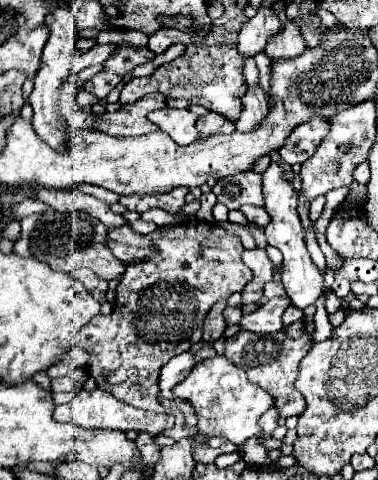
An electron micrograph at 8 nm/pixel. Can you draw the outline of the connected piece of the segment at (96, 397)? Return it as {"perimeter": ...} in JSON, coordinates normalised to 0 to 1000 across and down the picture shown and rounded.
{"perimeter":[[[206,813],[196,821],[196,829],[164,846],[143,850],[143,875],[148,879],[185,879],[217,892],[291,892],[291,896],[354,896],[354,900],[386,900],[397,908],[418,908],[429,904],[439,892],[460,888],[460,867],[450,863],[407,863],[407,858],[386,858],[386,854],[365,854],[349,846],[333,846],[328,838],[307,833],[302,825],[291,825],[280,813]]]}

